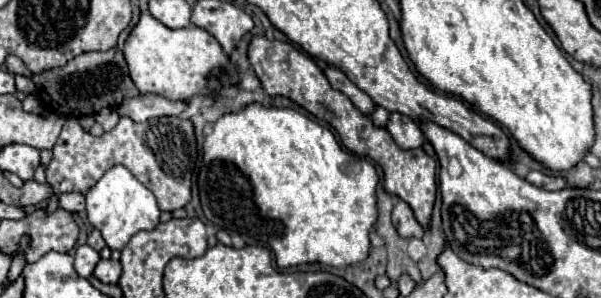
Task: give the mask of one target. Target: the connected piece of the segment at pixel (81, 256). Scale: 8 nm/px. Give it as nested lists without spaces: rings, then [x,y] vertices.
[[[81,245],[75,251],[75,271],[81,277],[89,277],[93,273],[93,269],[97,267],[99,259],[101,257],[99,257],[99,253],[95,249],[91,249],[89,245]]]

